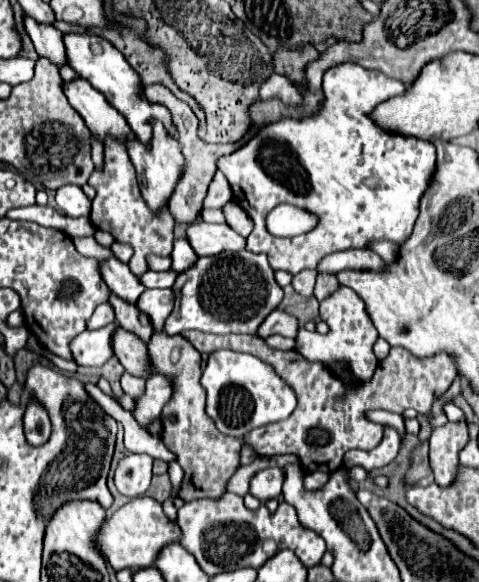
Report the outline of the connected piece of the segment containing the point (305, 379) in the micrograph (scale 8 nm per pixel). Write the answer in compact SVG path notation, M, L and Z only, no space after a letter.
M198 330L180 332L198 352L214 352L220 348L236 350L252 354L266 364L272 364L276 368L276 374L286 380L286 384L296 392L298 406L286 420L256 428L244 436L244 444L250 446L258 456L280 456L280 454L296 454L302 468L306 472L322 470L322 472L334 472L342 466L342 458L348 450L360 448L360 450L372 450L382 440L382 426L366 420L366 410L390 410L400 412L406 408L414 408L420 414L430 414L432 402L438 398L438 394L444 394L452 380L456 378L456 360L448 356L446 352L440 352L430 358L418 358L410 356L406 348L392 348L388 358L382 360L372 376L370 382L364 382L358 388L346 388L338 378L330 374L330 370L320 362L308 362L302 356L294 360L294 350L282 352L270 348L260 336L254 334L226 334L226 336L214 336Z

